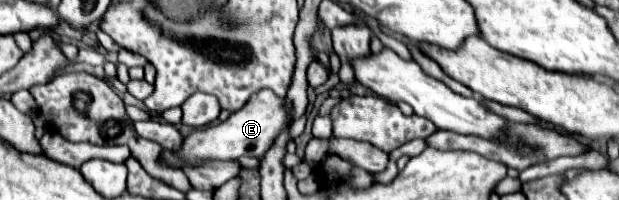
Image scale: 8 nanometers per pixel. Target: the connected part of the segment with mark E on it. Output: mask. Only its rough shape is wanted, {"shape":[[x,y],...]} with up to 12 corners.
{"shape":[[268,90],[226,122],[192,130],[162,162],[184,170],[208,160],[260,158],[288,124]]}

